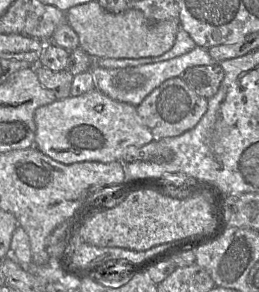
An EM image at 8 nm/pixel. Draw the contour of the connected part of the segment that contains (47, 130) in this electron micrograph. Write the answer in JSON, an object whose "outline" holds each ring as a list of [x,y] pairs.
{"outline":[[[96,88],[79,96],[70,95],[38,107],[34,112],[34,121],[34,147],[63,164],[121,160],[129,147],[140,147],[154,140],[135,106],[116,101]]]}

